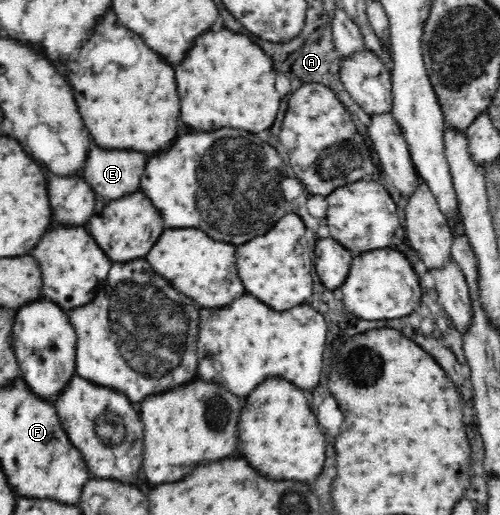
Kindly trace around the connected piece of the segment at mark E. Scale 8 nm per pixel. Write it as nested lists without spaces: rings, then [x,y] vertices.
[[[95,147],[89,151],[81,176],[97,197],[121,199],[131,191],[140,191],[139,177],[143,175],[148,158],[135,151],[105,151]]]

